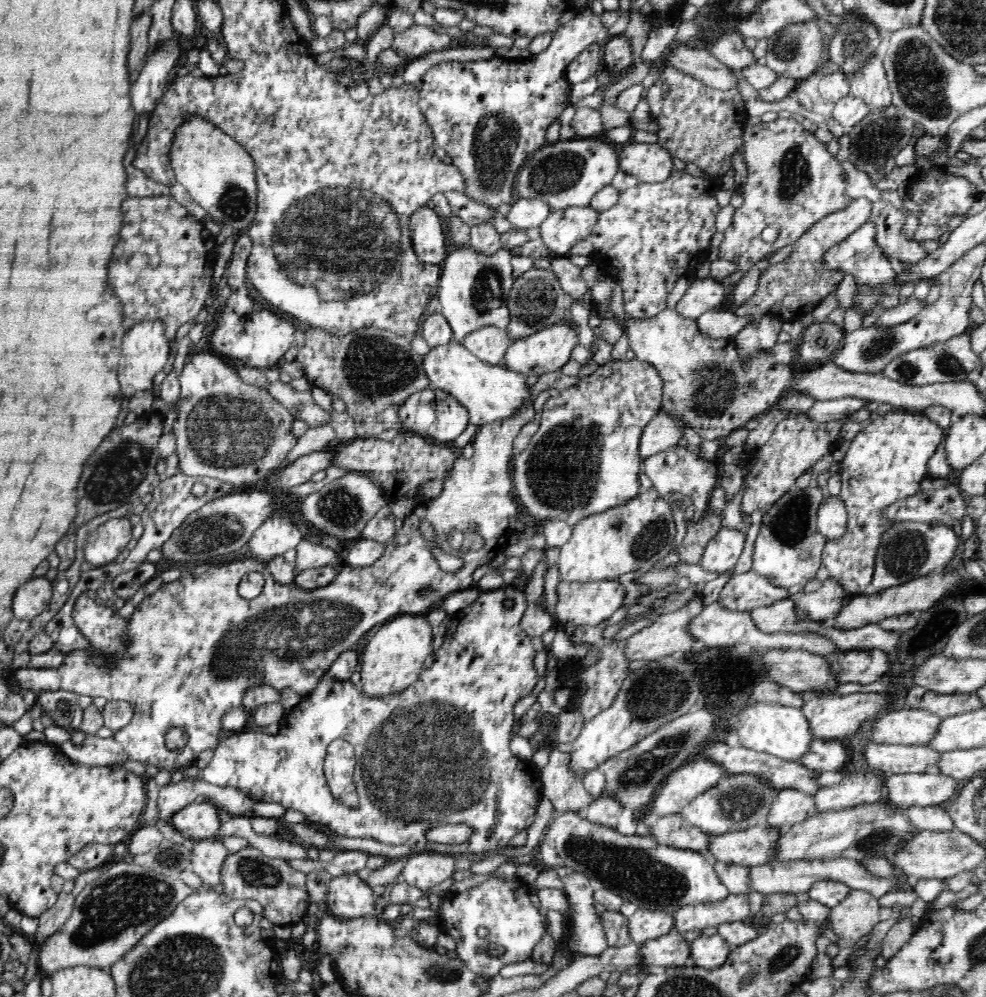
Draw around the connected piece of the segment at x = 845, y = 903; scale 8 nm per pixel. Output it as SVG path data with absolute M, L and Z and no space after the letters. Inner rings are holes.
M851 889L848 896L830 909L831 928L841 947L854 946L880 922L878 901L869 892Z

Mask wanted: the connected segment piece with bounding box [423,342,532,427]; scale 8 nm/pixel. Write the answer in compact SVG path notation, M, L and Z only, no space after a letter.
M450 342L444 346L430 348L423 357L423 367L432 389L440 389L456 397L456 400L467 408L469 423L477 427L510 418L530 402L532 389L526 383L526 376L520 372L510 371L503 365L483 363L474 356L462 343Z

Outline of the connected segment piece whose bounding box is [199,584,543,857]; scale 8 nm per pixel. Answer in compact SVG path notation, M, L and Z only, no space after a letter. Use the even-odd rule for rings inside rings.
M505 585L494 591L484 591L478 595L478 598L462 608L454 617L453 626L449 628L445 636L444 643L439 650L433 652L424 662L422 672L418 680L411 684L406 690L396 692L396 694L386 694L378 698L370 698L366 696L360 689L360 686L354 686L349 680L336 680L326 672L318 686L308 695L305 695L299 700L299 703L290 709L284 716L284 722L279 724L279 732L275 735L260 734L260 732L238 732L225 740L220 741L213 750L214 755L209 764L203 770L199 770L199 779L206 783L228 787L233 786L242 792L250 795L250 798L257 802L278 802L286 809L300 810L303 812L309 822L320 822L330 828L331 832L336 835L342 835L348 838L367 838L378 842L390 844L392 846L408 846L413 854L436 852L444 855L451 855L471 852L498 852L507 847L508 841L518 832L527 830L534 824L534 816L536 809L543 797L543 783L541 782L541 770L533 763L532 759L520 759L514 756L510 748L510 741L513 737L514 730L514 715L512 710L514 704L528 696L531 690L536 686L540 676L534 666L534 651L532 640L521 629L520 622L527 608L528 598L526 593L521 592L513 587L513 585ZM512 598L514 605L511 608L506 608L504 600ZM342 739L352 744L355 748L355 787L358 793L359 805L357 807L349 807L339 801L332 794L327 779L324 775L323 762L327 753L327 748L333 740ZM464 823L472 829L472 834L460 844L442 844L431 843L426 839L426 832L430 828L444 826L447 824Z

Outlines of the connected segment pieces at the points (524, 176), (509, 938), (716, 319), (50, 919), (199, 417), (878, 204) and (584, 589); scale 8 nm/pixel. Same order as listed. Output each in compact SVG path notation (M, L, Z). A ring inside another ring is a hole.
M602 138L558 141L534 152L516 176L516 198L536 198L548 203L550 210L571 206L588 206L592 196L614 180L619 169L617 146Z
M490 876L476 887L468 889L466 894L446 900L440 910L438 919L444 919L446 931L456 942L456 956L463 960L468 969L478 974L492 978L501 973L505 966L530 959L534 946L538 944L546 930L546 918L540 915L538 908L532 905L529 887L518 876L501 878ZM478 928L488 928L489 934L485 938L478 937ZM490 944L498 944L505 948L500 956L488 953Z
M712 309L697 318L697 325L699 331L708 338L729 339L742 330L754 317L754 314L736 316L733 311Z
M60 892L54 906L38 917L37 931L31 936L36 944L42 944L49 936L63 927L72 914L74 900L75 896L71 892Z
M196 353L188 357L179 375L179 387L177 419L173 423L172 434L179 471L189 477L204 476L209 480L217 479L222 484L232 483L234 491L239 492L284 466L288 452L298 439L291 429L295 418L266 388L248 384L224 359L210 353Z
M888 200L871 201L871 205L869 220L875 226L876 244L883 248L881 251L888 260L896 258L913 265L926 258L928 252L924 243L906 239L900 234L906 220L904 213Z
M560 580L557 586L558 601L550 610L555 622L562 626L597 626L604 623L618 608L626 596L626 589L619 580L596 582L566 582Z

